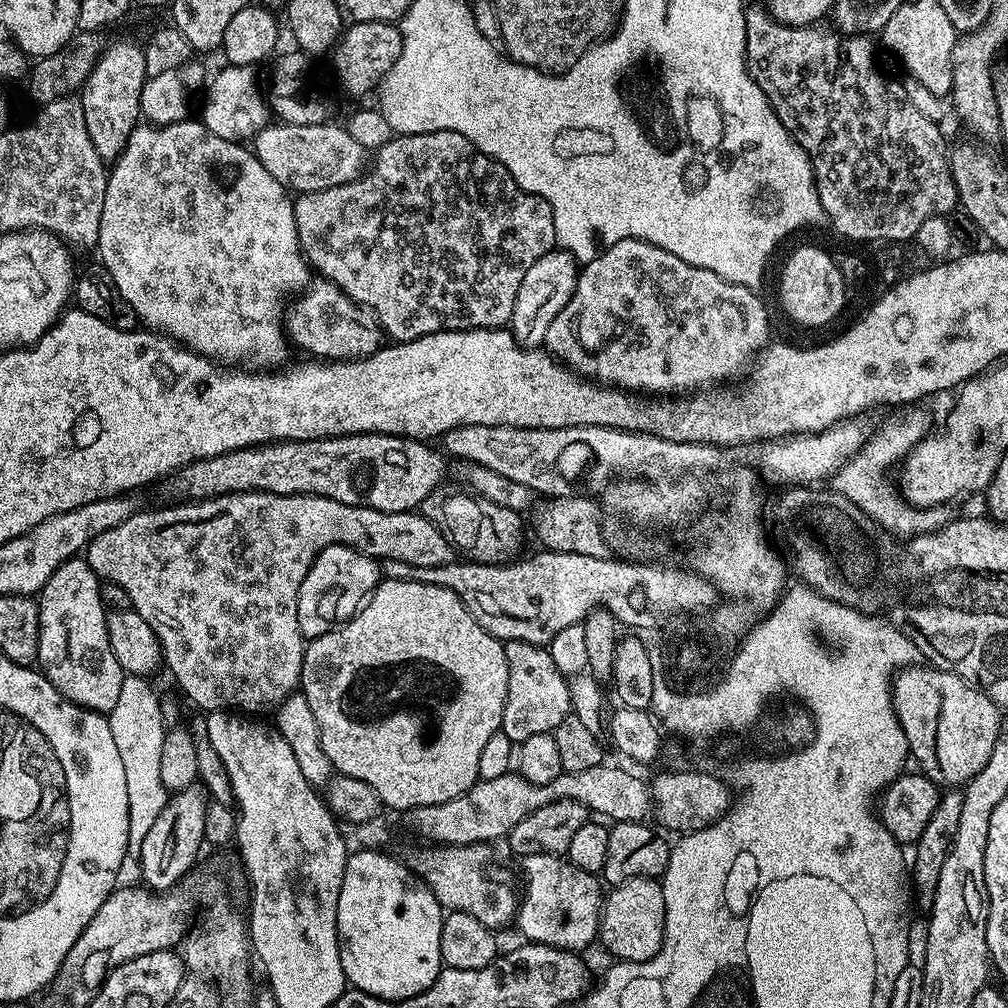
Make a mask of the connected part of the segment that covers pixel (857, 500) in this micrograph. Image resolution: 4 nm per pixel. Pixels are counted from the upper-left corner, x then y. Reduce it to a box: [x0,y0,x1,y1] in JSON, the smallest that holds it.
[830,406,950,538]

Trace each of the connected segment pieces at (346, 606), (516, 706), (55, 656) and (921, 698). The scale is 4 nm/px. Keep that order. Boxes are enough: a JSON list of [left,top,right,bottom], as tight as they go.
[[298,544,382,638],[500,640,572,742],[36,558,126,714],[892,666,1002,786]]

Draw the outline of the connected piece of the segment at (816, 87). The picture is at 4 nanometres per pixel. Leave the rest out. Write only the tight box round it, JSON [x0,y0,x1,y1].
[744,3,957,242]

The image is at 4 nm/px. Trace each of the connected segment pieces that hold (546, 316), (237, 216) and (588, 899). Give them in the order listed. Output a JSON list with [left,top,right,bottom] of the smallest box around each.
[[510,248,580,348],[96,118,310,370],[515,854,602,953]]

